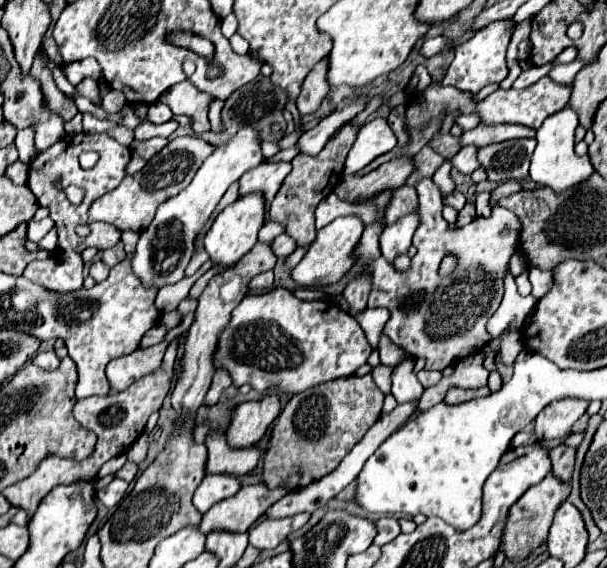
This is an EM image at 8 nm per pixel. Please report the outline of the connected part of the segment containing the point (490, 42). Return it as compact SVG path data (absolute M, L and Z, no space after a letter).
M498 19L498 21L492 21L490 25L482 27L470 41L456 47L456 57L450 63L442 83L444 85L454 85L456 89L462 89L462 91L478 93L488 83L504 81L506 75L508 75L506 49L508 49L508 43L512 39L514 29L516 29L514 19Z

